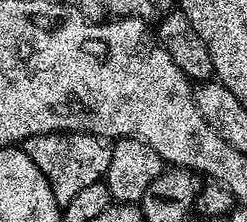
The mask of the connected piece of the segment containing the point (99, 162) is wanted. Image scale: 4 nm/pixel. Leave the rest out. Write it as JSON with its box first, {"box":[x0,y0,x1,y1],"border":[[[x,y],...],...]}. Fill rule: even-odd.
{"box":[20,132,111,206],"border":[[[86,132],[36,134],[22,141],[20,147],[36,166],[40,166],[40,174],[48,178],[48,186],[52,186],[52,194],[59,206],[72,202],[80,190],[99,183],[105,177],[110,161],[111,145],[102,137],[90,136]]]}

